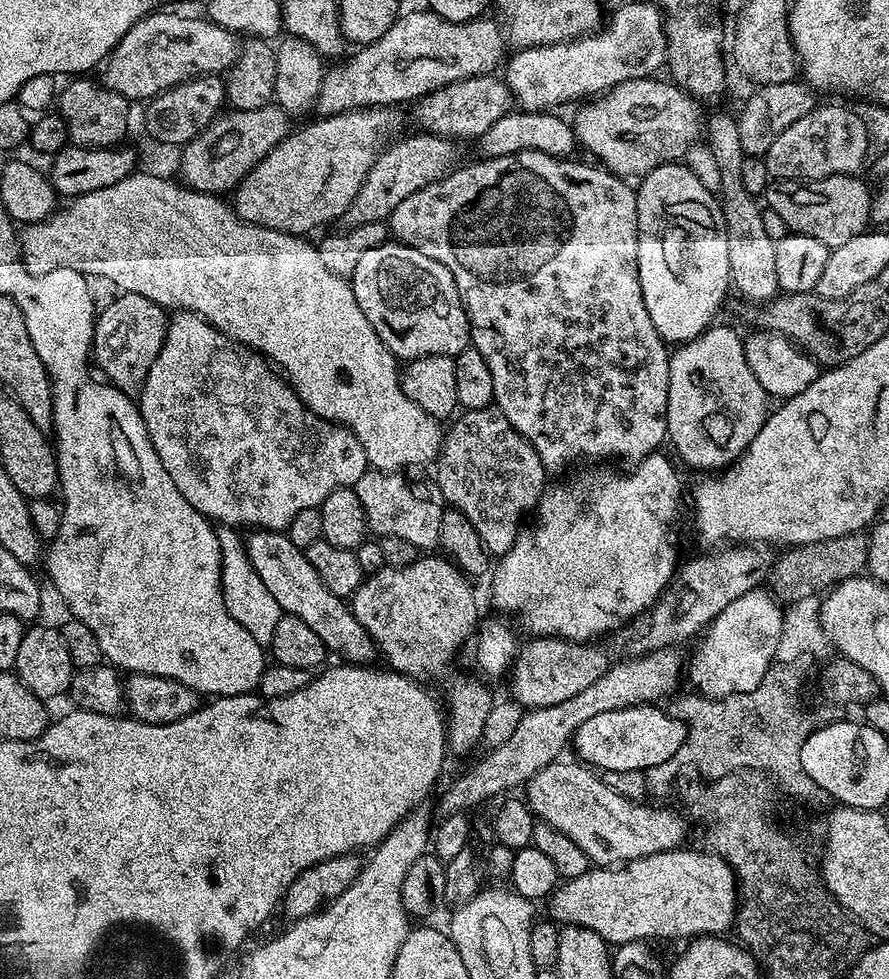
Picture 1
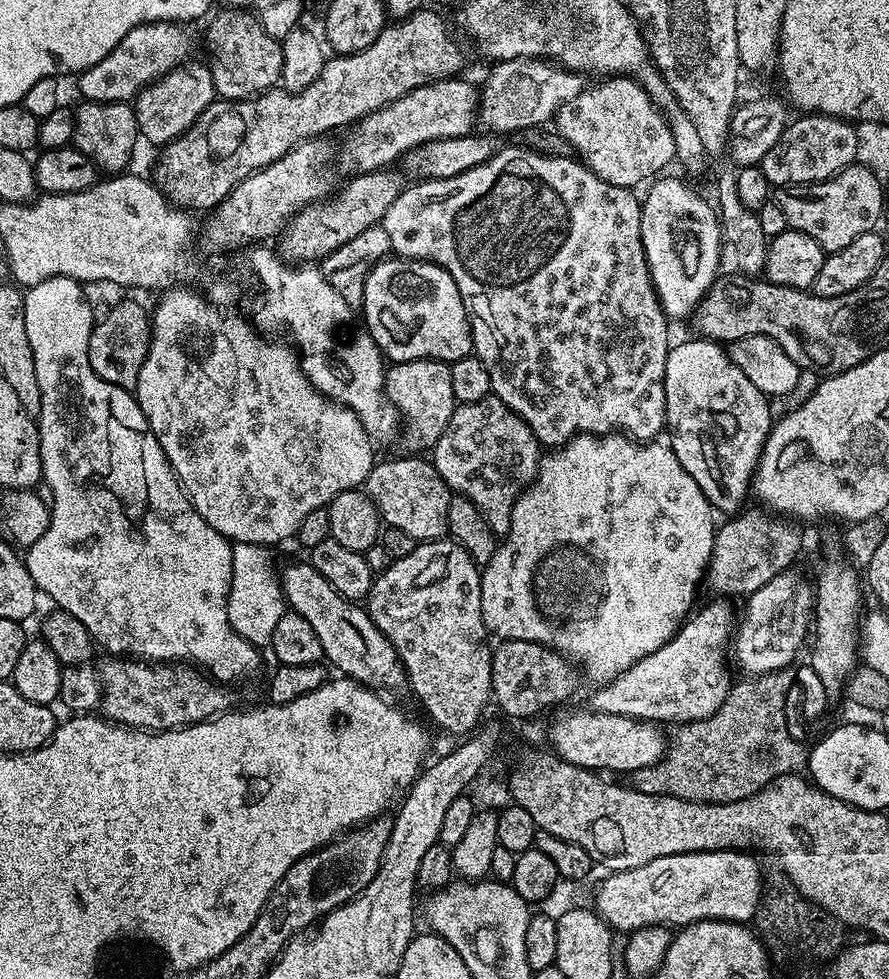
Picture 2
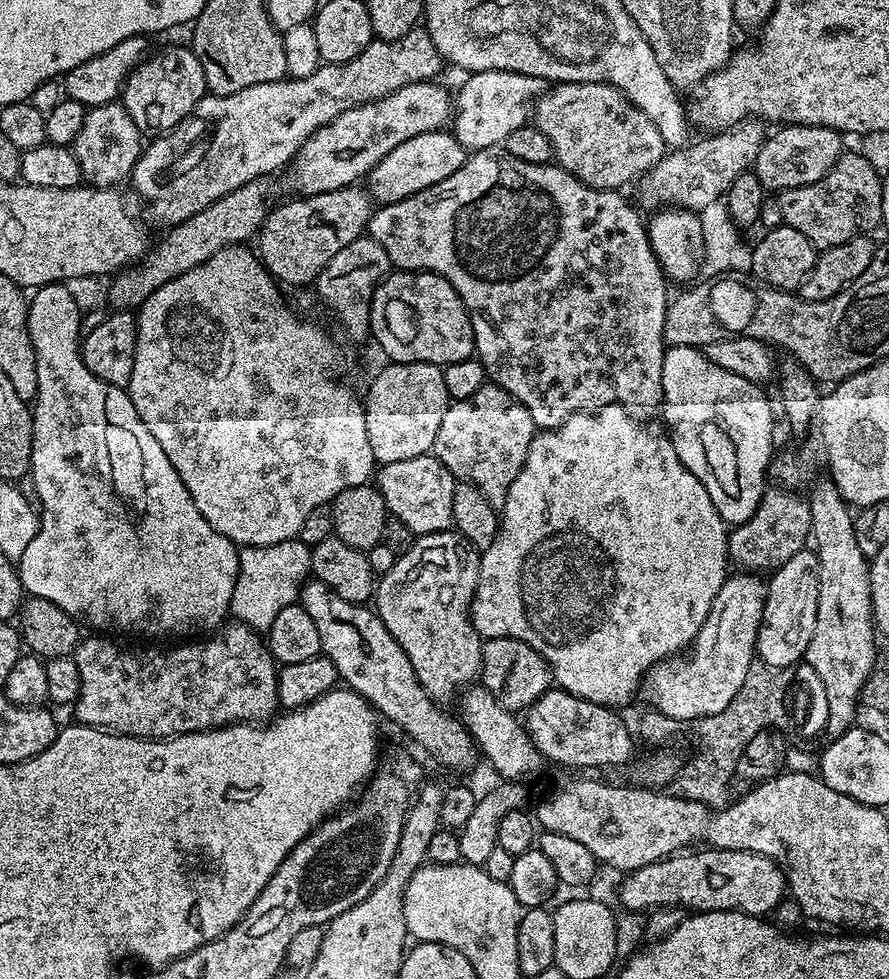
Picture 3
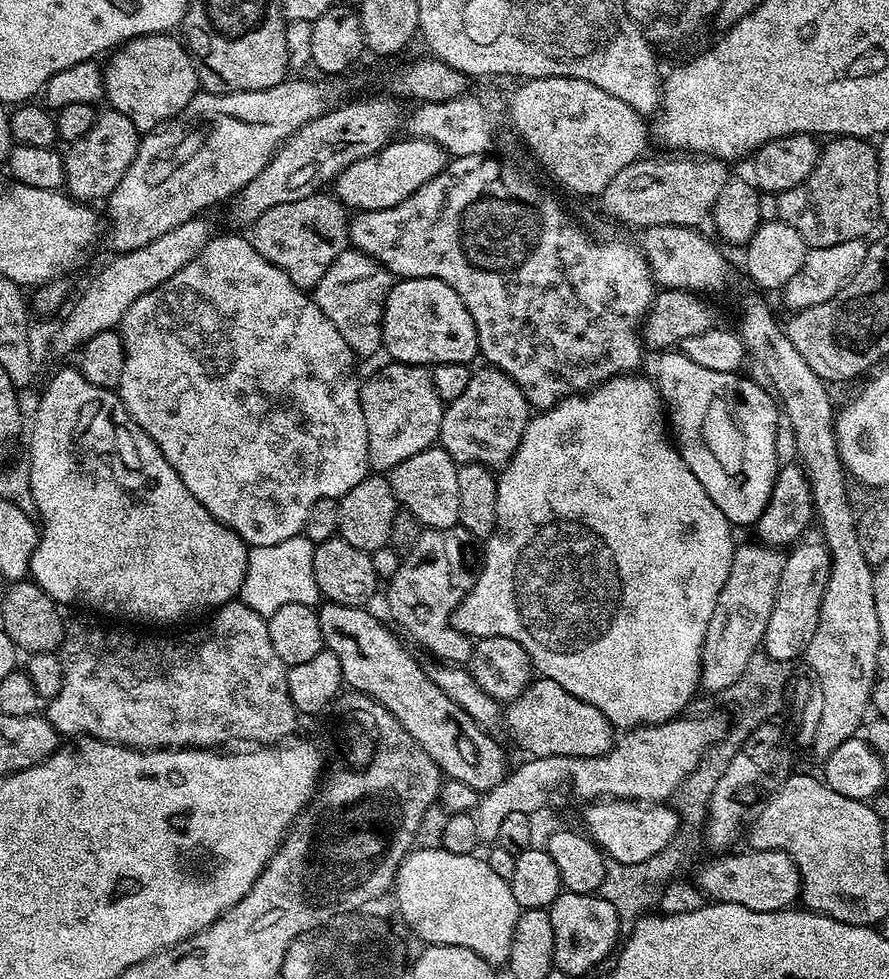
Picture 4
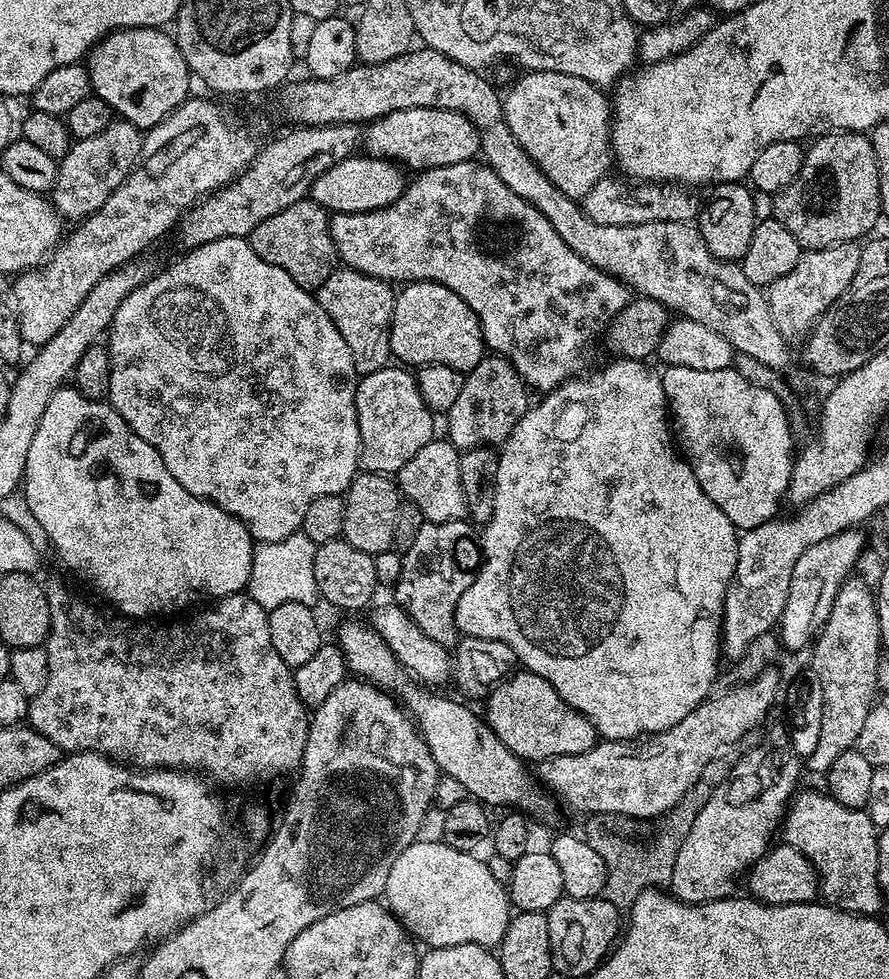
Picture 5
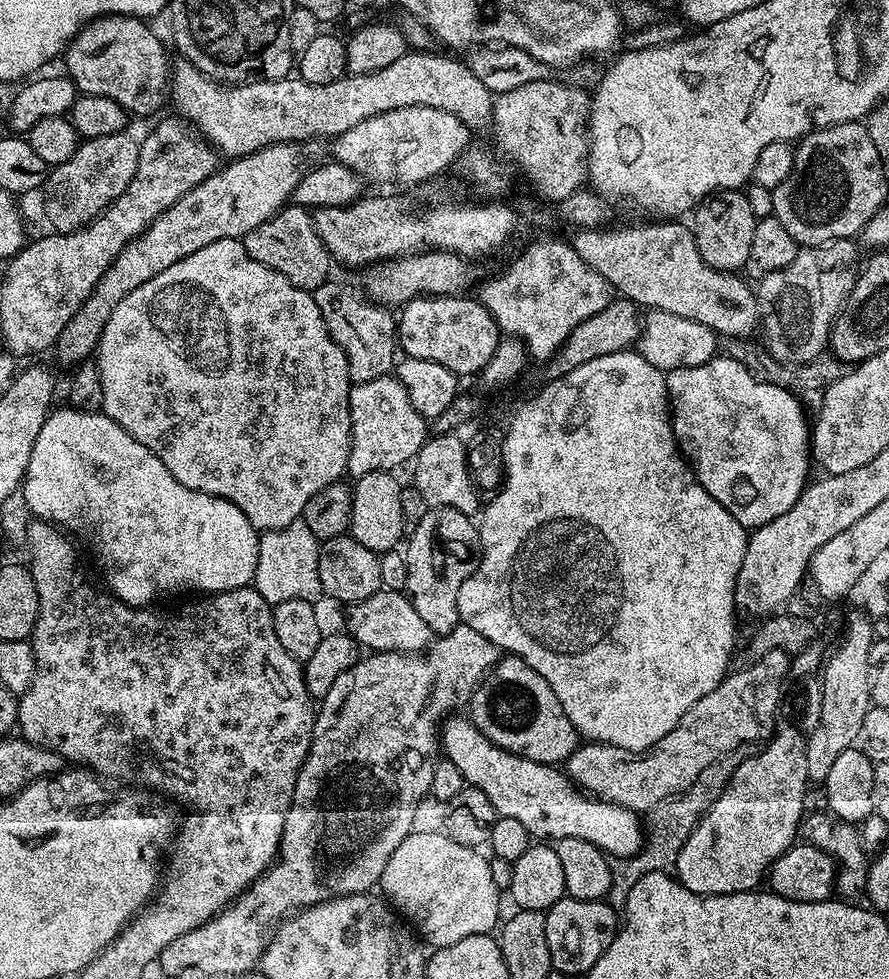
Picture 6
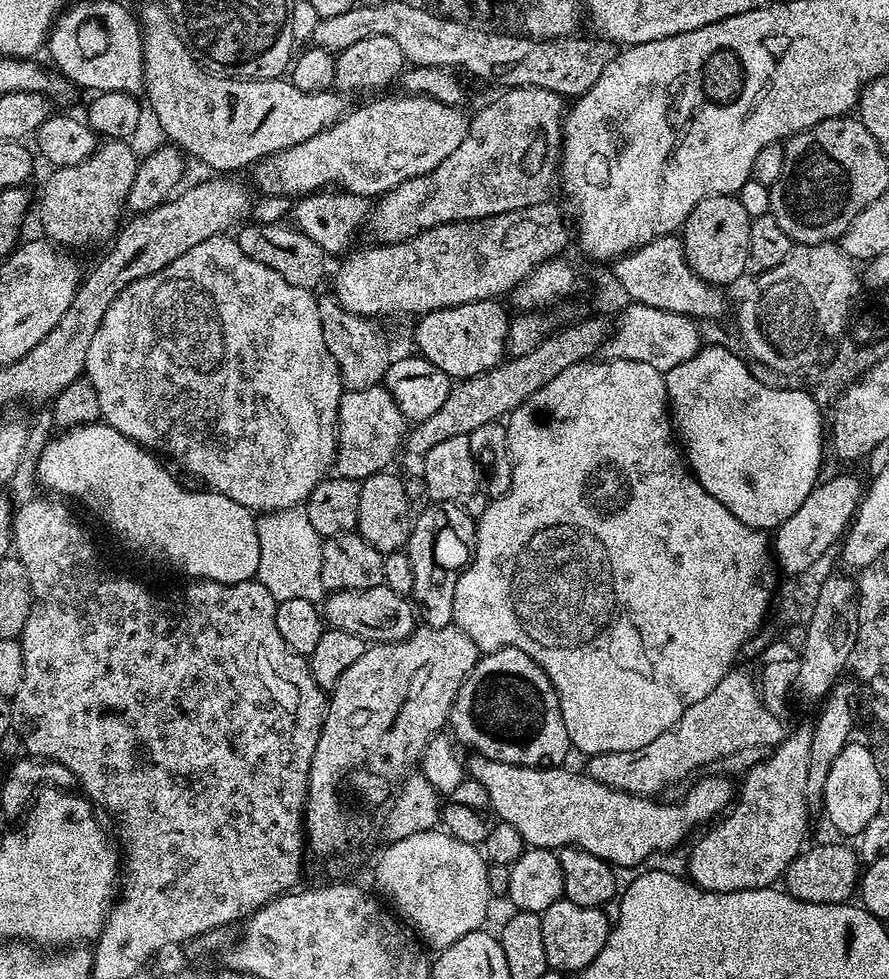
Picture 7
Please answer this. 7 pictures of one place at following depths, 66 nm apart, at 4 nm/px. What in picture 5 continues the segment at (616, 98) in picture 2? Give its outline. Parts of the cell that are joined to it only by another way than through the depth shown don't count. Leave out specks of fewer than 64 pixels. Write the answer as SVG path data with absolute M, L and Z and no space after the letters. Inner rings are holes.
M531 70L523 73L524 77L511 81L508 96L503 97L504 117L506 126L518 138L522 150L530 154L530 158L566 194L577 202L583 201L587 192L600 181L603 176L609 175L613 167L612 154L612 105L609 97L604 97L599 87L574 74L558 74L557 72L534 72Z

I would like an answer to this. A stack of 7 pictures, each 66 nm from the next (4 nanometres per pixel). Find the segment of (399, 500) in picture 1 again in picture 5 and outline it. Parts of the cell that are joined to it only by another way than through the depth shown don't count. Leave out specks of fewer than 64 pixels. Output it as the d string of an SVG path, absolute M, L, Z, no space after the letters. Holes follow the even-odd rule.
M434 438L406 466L395 473L394 479L403 499L410 500L422 510L429 524L441 524L451 520L462 520L468 516L466 494L462 494L462 473L458 470L461 449L452 445L447 438Z

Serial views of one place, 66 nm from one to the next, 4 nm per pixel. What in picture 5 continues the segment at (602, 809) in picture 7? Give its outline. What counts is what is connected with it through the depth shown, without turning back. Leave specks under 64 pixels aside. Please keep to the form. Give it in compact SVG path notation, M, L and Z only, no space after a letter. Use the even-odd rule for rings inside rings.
M344 620L334 636L334 643L342 650L348 663L348 671L353 677L367 680L376 688L396 697L409 716L416 721L420 736L430 746L434 762L443 775L458 778L467 790L469 797L484 806L490 804L508 804L513 809L523 809L533 817L544 816L551 810L554 800L543 787L534 783L534 776L528 773L529 765L511 752L494 734L487 719L475 716L464 704L451 700L448 696L439 696L439 691L425 686L415 679L382 642L382 638L371 623L360 620Z

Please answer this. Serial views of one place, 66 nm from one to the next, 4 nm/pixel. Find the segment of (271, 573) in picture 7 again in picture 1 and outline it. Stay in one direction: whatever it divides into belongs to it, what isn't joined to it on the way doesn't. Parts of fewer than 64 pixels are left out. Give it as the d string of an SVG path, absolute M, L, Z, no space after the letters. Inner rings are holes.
M228 526L216 528L216 537L220 543L220 585L224 605L230 618L234 618L238 626L245 628L250 633L250 638L254 638L254 642L268 646L274 638L274 629L278 627L282 613L278 602L274 602L270 590L266 590L266 586L262 583L262 578L258 578L244 549L244 540L239 534L241 535L239 531Z

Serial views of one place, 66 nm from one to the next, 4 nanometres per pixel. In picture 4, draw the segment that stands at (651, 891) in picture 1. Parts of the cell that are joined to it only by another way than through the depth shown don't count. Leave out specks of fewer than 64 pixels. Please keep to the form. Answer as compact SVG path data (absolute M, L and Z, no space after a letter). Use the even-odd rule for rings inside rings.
M747 850L720 854L700 872L698 888L709 901L741 904L746 910L777 912L793 907L800 900L800 871L796 863L778 850Z

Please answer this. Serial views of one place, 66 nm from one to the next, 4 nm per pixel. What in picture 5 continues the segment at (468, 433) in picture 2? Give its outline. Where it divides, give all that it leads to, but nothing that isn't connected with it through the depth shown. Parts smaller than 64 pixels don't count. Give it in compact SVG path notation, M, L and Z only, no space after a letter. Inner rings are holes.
M485 354L464 376L462 391L446 413L447 439L461 450L500 446L510 438L514 426L528 413L530 389L505 356Z

